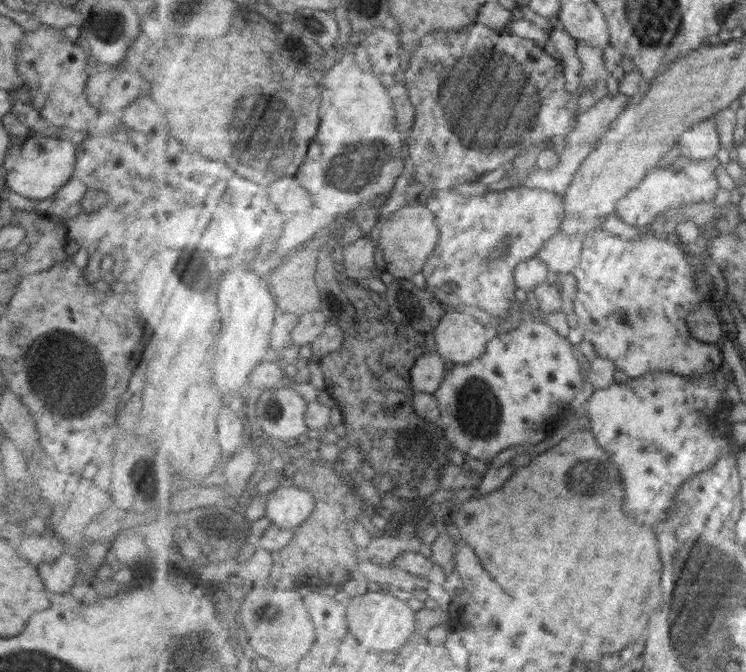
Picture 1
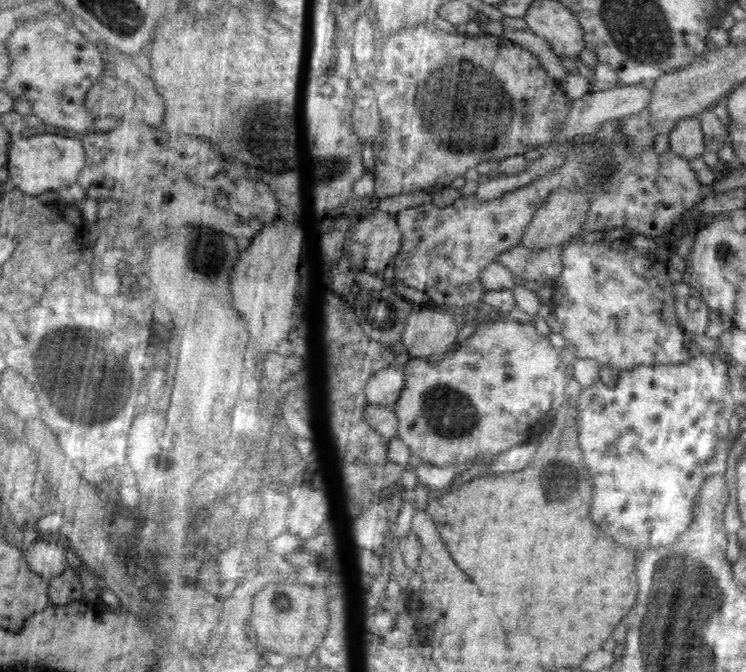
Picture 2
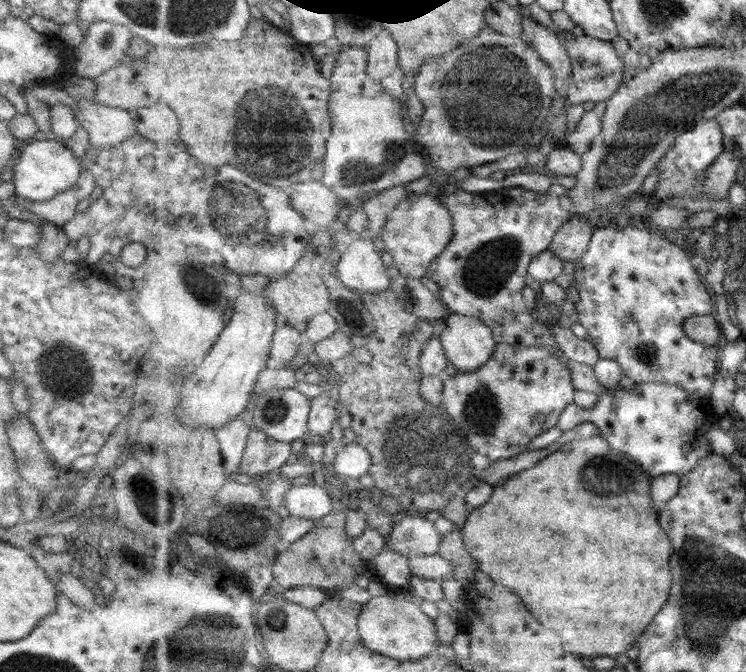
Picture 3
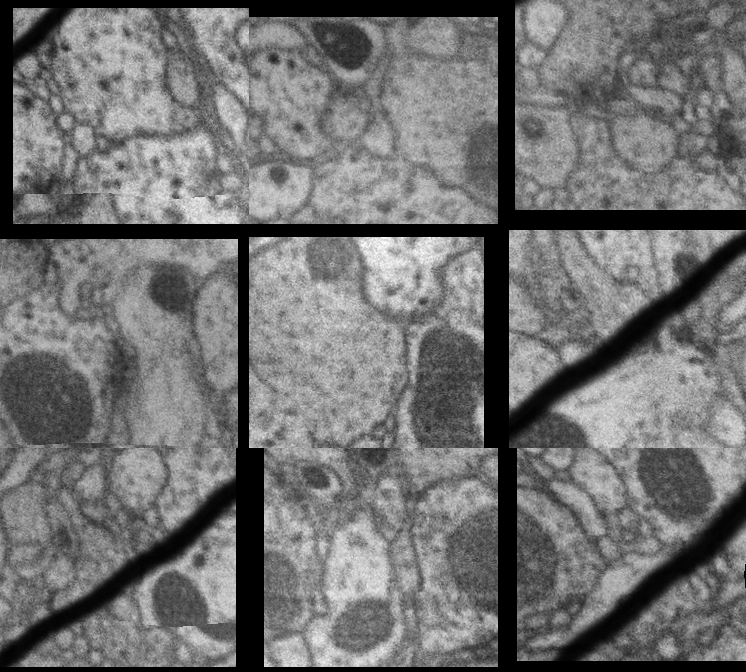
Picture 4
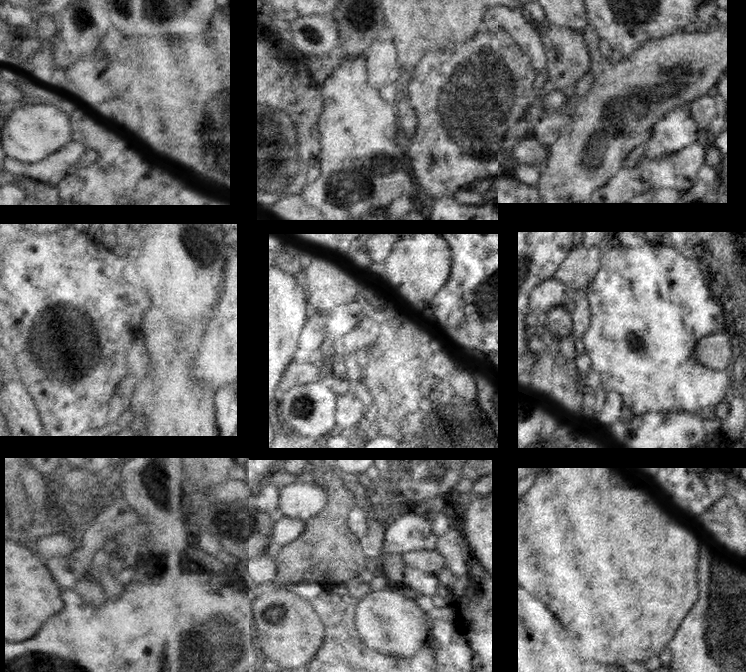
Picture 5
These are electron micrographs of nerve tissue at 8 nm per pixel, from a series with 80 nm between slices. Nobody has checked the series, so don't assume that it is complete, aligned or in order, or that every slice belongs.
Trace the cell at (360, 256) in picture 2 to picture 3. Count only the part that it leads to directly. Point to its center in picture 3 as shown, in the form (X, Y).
(417, 231)

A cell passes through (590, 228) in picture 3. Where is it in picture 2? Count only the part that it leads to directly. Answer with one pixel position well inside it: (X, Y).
(542, 264)

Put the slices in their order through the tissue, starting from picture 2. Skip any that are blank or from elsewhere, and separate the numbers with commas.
2, 4, 1, 5, 3

